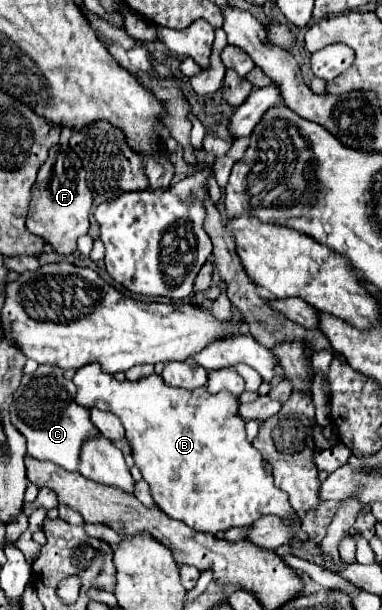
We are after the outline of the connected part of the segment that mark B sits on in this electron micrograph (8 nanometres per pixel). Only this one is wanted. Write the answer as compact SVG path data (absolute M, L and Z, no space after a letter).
M85 365L79 369L73 377L73 383L77 387L75 401L79 405L111 411L121 419L135 465L139 467L143 479L149 483L155 505L169 517L185 521L189 527L201 533L217 533L231 527L251 525L263 515L275 515L293 527L289 541L291 545L305 543L309 539L307 533L295 523L297 515L289 505L287 493L273 485L273 477L263 467L261 453L247 441L245 419L237 413L239 399L231 397L231 393L221 391L211 395L205 391L205 387L193 391L169 387L155 373L139 381L117 381L113 375L103 373L99 365Z

